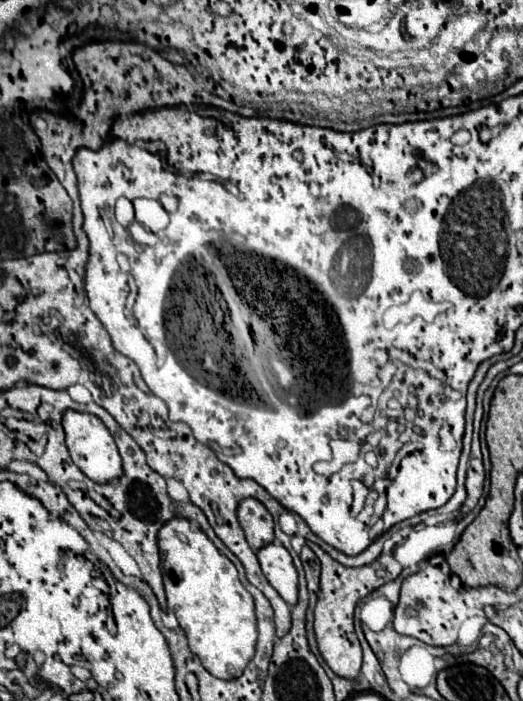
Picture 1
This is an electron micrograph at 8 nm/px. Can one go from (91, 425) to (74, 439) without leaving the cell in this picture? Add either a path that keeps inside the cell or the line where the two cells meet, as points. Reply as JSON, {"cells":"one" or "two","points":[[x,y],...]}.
{"cells":"one","points":[[81,434]]}

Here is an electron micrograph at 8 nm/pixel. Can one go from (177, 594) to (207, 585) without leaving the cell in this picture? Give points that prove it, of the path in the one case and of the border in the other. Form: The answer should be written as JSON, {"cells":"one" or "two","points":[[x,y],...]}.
{"cells":"one","points":[[192,590]]}

